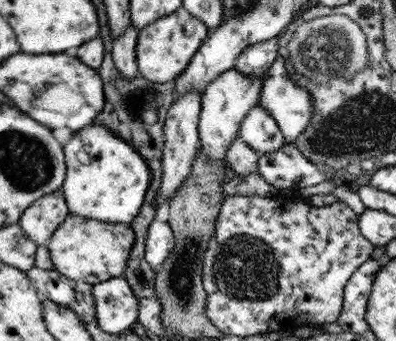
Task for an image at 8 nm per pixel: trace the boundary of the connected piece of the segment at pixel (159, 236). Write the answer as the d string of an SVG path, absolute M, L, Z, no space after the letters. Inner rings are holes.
M154 219L149 226L146 241L143 243L145 260L153 268L159 264L162 265L175 248L175 239L174 231L168 223Z

